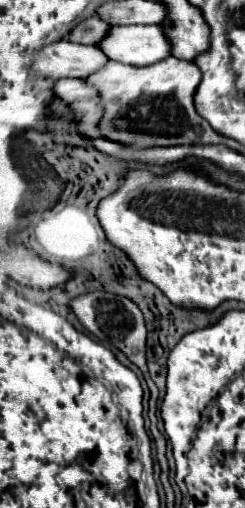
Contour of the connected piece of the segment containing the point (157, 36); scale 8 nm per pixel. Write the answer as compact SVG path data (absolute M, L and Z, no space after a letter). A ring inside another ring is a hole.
M123 25L113 27L105 41L99 43L101 51L111 61L125 65L151 65L171 53L171 45L159 25Z

